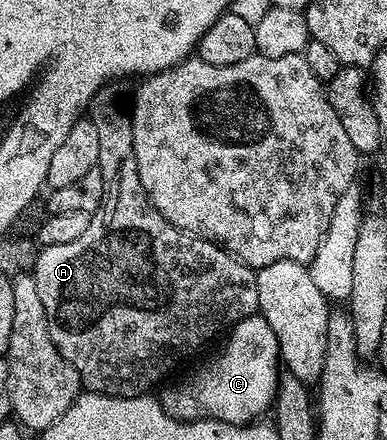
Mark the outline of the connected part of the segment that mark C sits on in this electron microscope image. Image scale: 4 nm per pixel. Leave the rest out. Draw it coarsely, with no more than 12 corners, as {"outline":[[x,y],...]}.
{"outline":[[260,314],[159,396],[177,420],[254,423],[274,407],[275,330]]}

